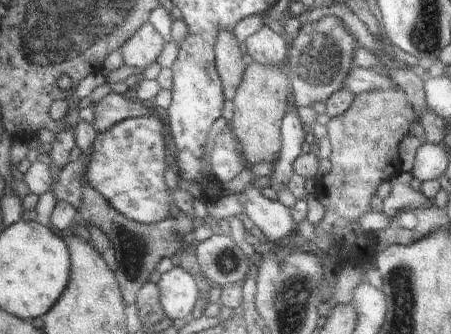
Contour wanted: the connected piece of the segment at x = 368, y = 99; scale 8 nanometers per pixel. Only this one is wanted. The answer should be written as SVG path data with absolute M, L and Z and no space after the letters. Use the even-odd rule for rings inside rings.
M391 86L356 94L345 113L330 118L326 123L327 137L331 143L328 159L332 168L326 176L316 180L315 193L325 207L321 228L324 233L334 236L341 264L354 267L369 265L376 245L372 234L360 225L359 218L373 210L370 198L381 181L395 177L393 172L397 165L393 161L399 158L399 143L409 133L409 127L419 121L420 117L405 92Z

